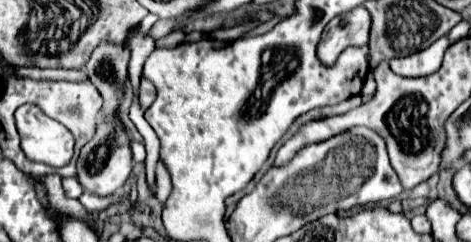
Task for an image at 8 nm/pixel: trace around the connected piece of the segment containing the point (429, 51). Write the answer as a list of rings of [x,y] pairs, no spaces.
[[[443,35],[441,39],[437,39],[431,47],[427,47],[425,51],[417,51],[415,55],[409,57],[401,57],[401,59],[391,59],[391,69],[397,75],[403,77],[423,77],[429,73],[435,73],[441,67],[443,61],[443,53],[445,49],[451,45],[449,37]]]

